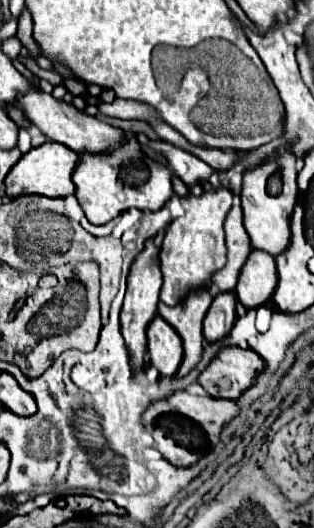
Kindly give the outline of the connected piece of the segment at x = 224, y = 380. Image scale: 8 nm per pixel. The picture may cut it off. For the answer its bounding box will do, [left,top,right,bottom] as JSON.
[198,346,266,400]

